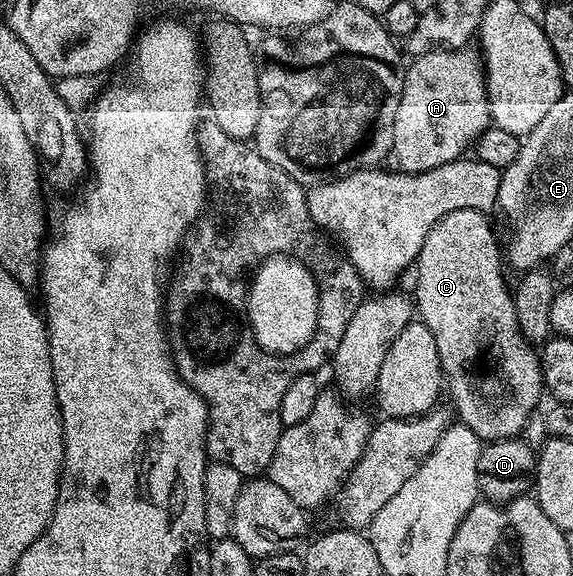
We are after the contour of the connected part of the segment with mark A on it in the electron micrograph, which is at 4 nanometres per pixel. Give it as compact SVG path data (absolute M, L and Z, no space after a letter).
M436 47L429 50L427 53L420 53L414 58L415 62L406 66L406 73L404 75L403 94L401 95L401 107L397 107L397 123L393 127L393 147L391 152L393 154L393 161L396 161L398 168L405 173L424 173L435 167L441 167L450 161L460 160L464 156L463 153L472 148L475 142L479 140L486 129L492 128L493 122L491 119L491 112L489 111L489 103L487 102L487 79L483 62L480 54L474 48L442 48Z

